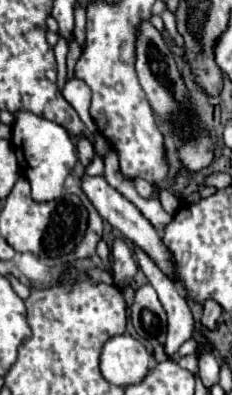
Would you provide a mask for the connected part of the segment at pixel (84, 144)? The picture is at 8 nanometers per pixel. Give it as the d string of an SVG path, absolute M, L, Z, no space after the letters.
M82 136L78 140L78 158L80 158L80 162L84 166L88 166L92 162L92 158L94 158L94 146L92 146L92 142L86 136Z

